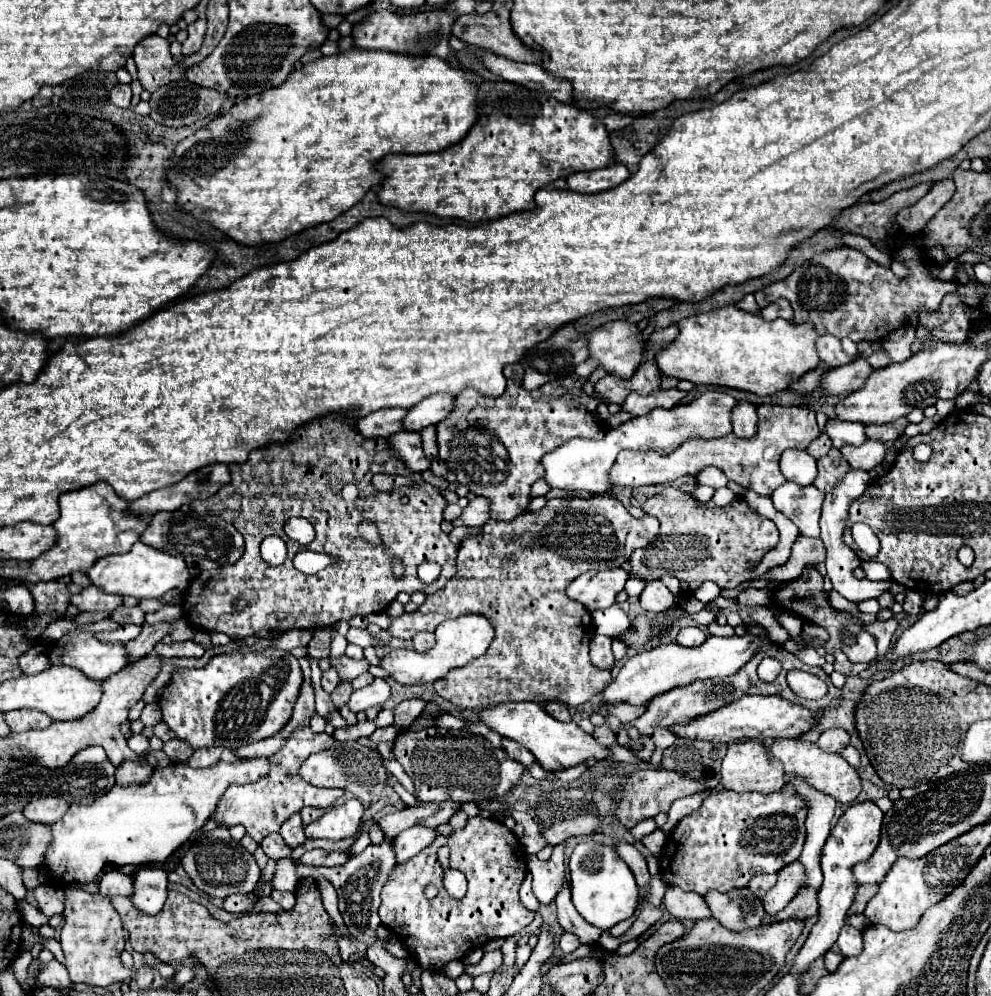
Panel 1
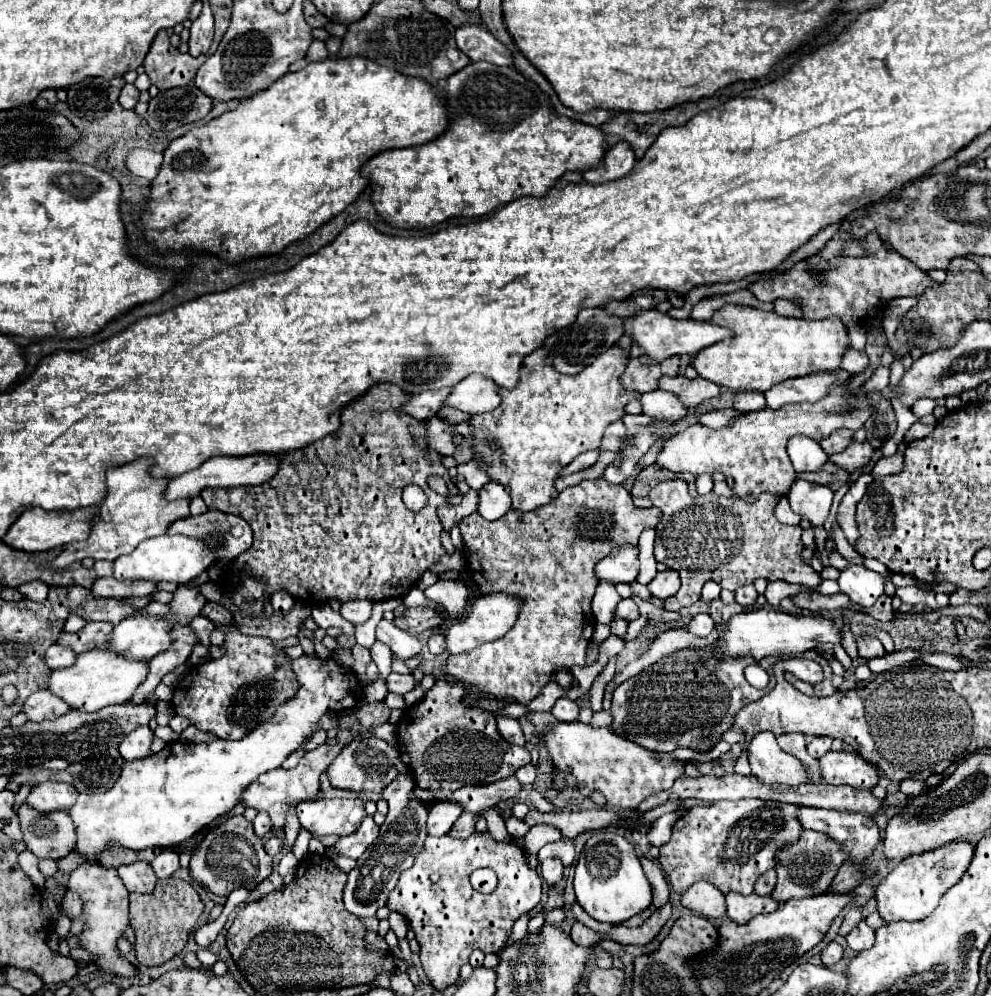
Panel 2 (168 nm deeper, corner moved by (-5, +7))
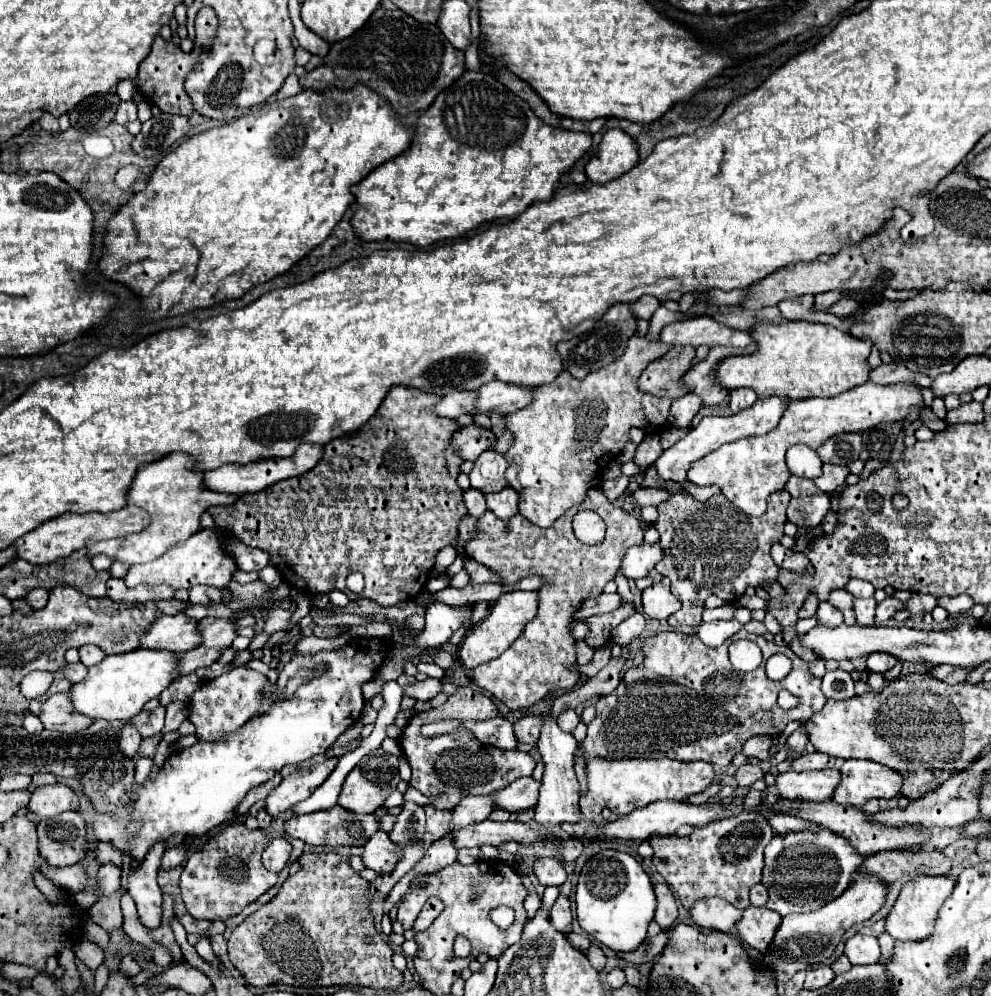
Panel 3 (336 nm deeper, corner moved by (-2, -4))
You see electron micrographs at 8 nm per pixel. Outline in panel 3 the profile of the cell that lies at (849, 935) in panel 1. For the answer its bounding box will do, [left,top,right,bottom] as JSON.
[845,934,881,964]

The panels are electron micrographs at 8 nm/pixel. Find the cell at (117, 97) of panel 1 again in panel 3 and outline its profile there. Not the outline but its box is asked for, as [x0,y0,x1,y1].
[115,102,137,126]

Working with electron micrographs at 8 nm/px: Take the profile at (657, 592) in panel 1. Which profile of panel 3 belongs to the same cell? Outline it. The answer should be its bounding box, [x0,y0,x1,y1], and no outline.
[643,578,681,620]

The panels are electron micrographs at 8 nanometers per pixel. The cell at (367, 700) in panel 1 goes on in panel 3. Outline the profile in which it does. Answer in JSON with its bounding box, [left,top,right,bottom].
[405,678,443,700]

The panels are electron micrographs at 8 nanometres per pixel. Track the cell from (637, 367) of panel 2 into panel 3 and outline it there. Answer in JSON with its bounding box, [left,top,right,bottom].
[639,350,695,398]

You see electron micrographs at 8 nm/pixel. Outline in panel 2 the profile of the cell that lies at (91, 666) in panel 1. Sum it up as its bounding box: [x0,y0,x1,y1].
[102,615,170,659]

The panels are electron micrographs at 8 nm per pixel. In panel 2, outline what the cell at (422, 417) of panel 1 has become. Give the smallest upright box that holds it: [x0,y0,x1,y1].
[444,375,500,413]

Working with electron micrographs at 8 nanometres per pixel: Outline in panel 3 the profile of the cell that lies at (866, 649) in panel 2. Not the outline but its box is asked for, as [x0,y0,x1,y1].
[867,654,897,672]

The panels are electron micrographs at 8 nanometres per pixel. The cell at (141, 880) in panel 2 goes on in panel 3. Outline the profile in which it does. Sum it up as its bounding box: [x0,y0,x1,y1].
[127,842,167,930]

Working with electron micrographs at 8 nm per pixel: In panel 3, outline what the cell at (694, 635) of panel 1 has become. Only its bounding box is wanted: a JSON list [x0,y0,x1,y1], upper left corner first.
[697,618,743,646]

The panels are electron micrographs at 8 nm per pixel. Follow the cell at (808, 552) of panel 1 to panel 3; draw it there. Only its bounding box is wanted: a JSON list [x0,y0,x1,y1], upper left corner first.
[847,580,875,598]

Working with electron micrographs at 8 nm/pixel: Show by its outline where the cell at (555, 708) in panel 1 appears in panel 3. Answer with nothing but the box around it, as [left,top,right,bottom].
[557,708,581,732]

